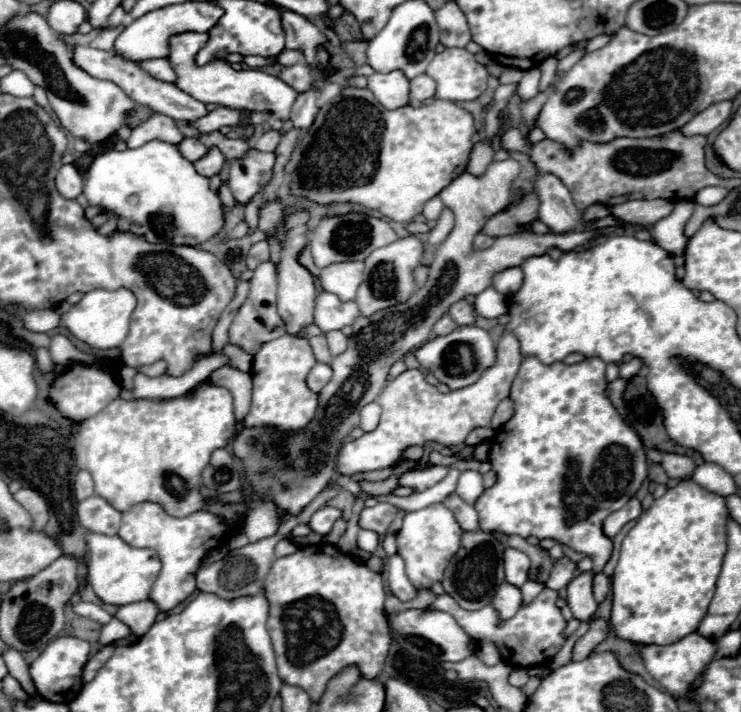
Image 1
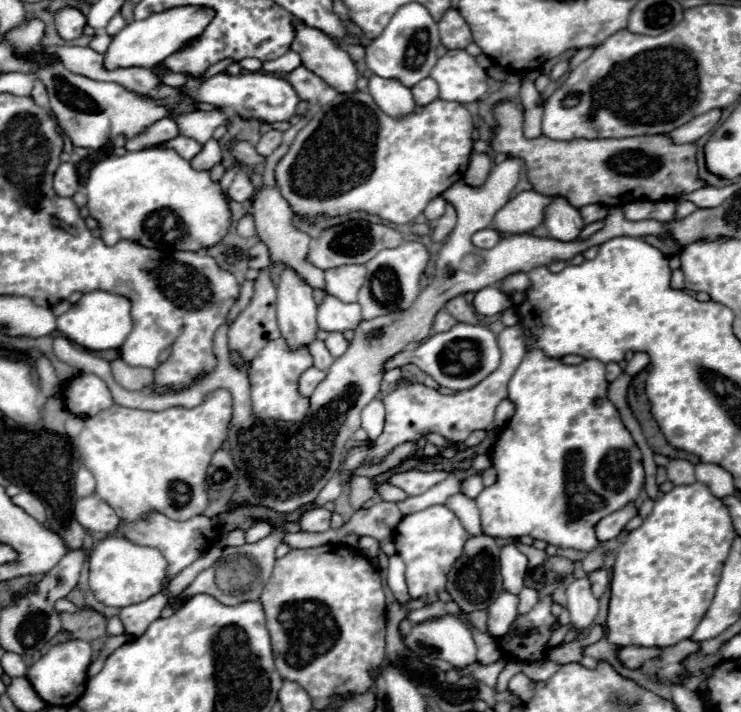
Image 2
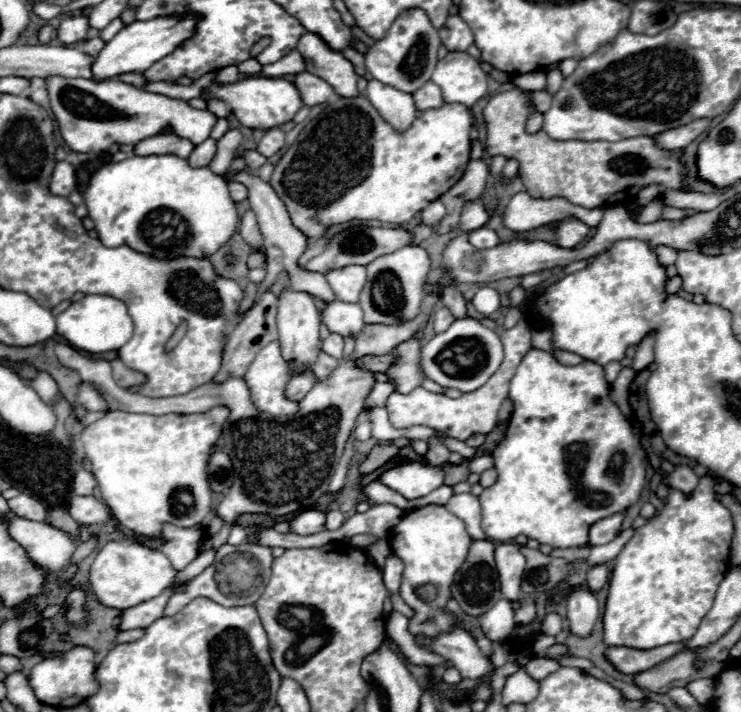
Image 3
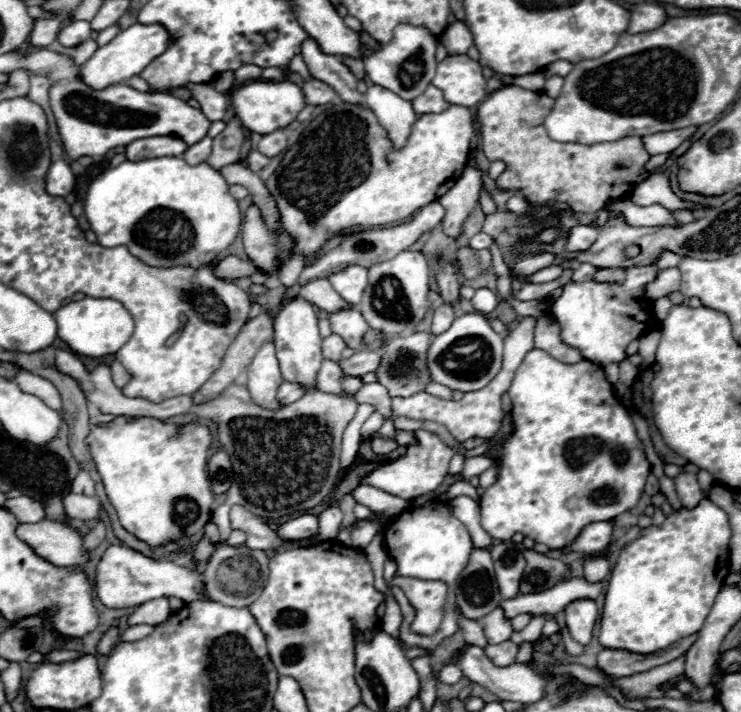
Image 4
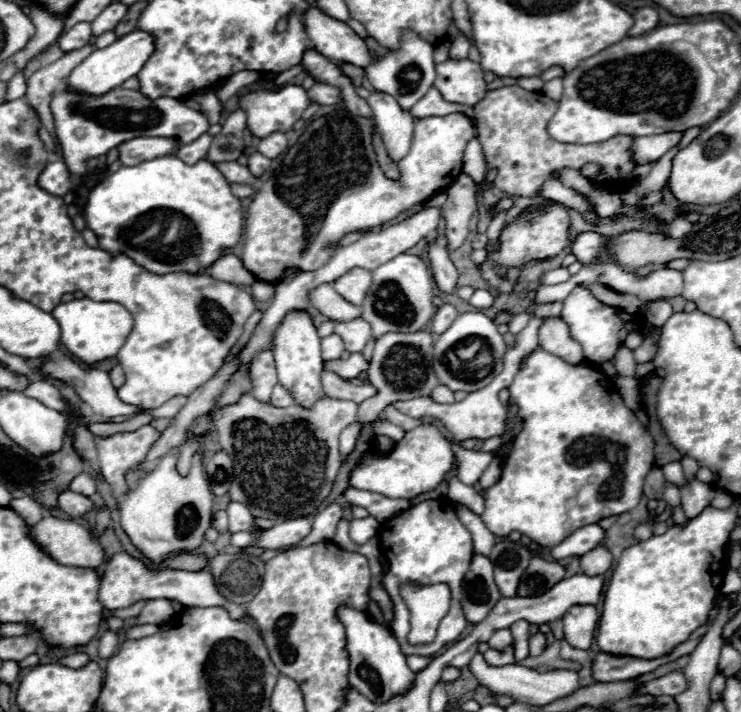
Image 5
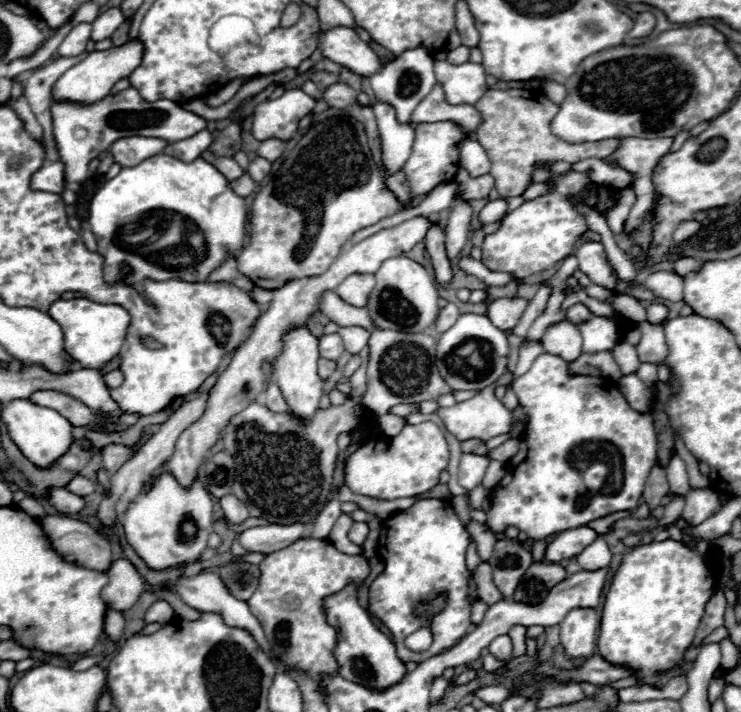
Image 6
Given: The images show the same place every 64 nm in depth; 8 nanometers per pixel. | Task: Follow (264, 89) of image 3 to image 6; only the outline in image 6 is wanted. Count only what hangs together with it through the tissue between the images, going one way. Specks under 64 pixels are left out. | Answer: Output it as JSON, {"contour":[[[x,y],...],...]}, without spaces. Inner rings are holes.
{"contour":[[[290,88],[280,98],[256,104],[252,112],[252,136],[256,140],[272,136],[290,140],[298,130],[298,122],[312,112],[314,104],[316,100],[300,88]]]}

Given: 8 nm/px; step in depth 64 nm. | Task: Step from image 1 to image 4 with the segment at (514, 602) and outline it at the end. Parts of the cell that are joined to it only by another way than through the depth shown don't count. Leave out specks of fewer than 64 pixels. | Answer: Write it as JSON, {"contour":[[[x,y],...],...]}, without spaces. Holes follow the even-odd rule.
{"contour":[[[496,606],[488,616],[484,616],[482,620],[482,628],[486,634],[488,644],[500,644],[504,640],[510,640],[512,636],[512,624],[510,620],[504,616],[502,606]]]}

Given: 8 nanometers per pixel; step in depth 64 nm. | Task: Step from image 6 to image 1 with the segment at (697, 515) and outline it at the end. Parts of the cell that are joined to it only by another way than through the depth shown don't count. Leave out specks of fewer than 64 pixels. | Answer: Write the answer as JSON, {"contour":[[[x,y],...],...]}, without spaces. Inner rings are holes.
{"contour":[[[664,452],[660,464],[668,476],[690,476],[696,468],[692,458],[682,456],[682,454],[672,454],[672,452]]]}

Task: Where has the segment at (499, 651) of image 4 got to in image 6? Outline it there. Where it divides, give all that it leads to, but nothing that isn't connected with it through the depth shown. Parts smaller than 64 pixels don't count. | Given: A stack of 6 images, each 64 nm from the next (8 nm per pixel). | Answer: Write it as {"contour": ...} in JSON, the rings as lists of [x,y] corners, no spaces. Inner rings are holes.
{"contour":[[[486,654],[486,656],[482,656],[482,664],[484,664],[484,670],[486,670],[486,672],[496,672],[496,670],[504,668],[508,662],[506,662],[506,660],[498,660],[498,658],[492,656],[492,654]]]}

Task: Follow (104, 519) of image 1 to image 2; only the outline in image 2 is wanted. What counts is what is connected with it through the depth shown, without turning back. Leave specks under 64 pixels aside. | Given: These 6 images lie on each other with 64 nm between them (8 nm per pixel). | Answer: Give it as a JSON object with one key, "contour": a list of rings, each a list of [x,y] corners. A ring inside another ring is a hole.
{"contour":[[[98,496],[80,498],[76,502],[74,516],[90,532],[114,534],[118,524],[120,524],[120,518],[116,516],[116,512],[104,500],[100,500]],[[98,508],[100,508],[100,512],[98,512]]]}

